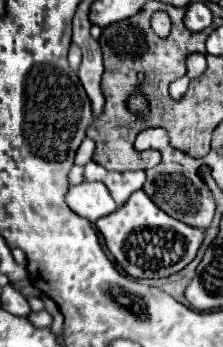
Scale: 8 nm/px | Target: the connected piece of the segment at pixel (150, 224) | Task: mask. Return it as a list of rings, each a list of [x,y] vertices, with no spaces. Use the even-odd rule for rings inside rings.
[[[136,190],[126,204],[122,204],[116,212],[100,218],[96,228],[104,236],[106,248],[118,262],[118,266],[134,278],[164,278],[178,270],[182,270],[188,262],[194,260],[202,240],[204,230],[192,228],[174,220],[166,212],[162,212],[146,194],[144,190]],[[146,232],[158,232],[148,234]]]

